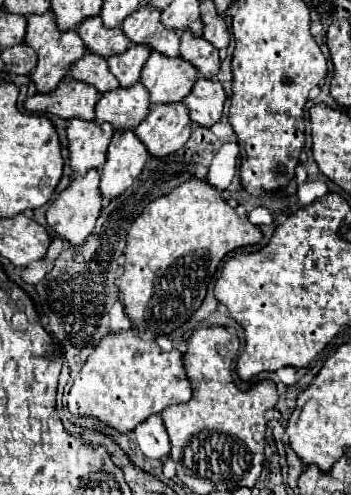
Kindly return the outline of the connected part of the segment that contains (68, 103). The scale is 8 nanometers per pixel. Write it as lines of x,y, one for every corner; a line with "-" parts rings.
67,77
57,85
55,91
41,95
35,93
25,101
27,111
51,113
61,119
83,119
91,121
95,115
95,103
99,93
91,85
79,85
77,81
67,81

